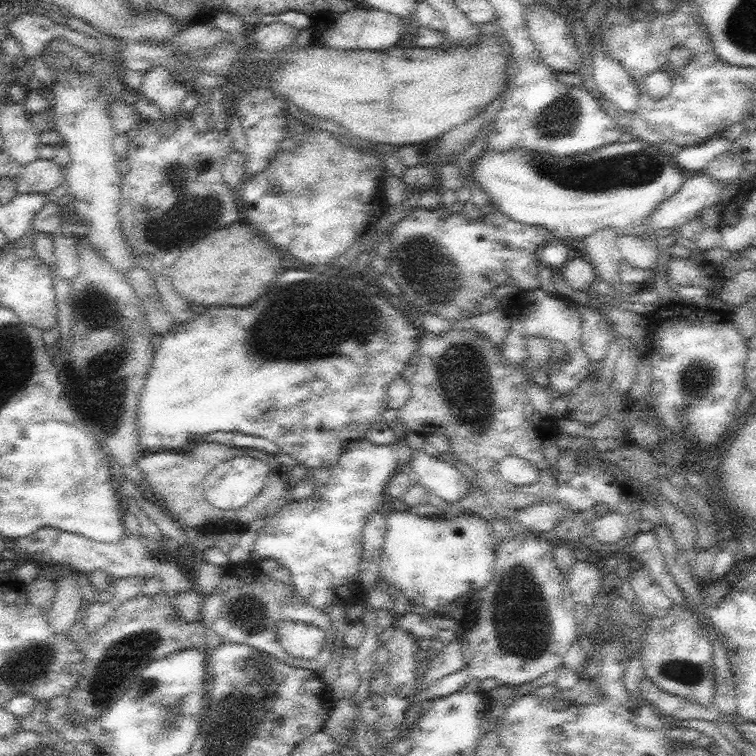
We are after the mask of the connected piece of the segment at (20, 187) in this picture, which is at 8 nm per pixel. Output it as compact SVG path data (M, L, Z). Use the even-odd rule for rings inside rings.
M38 159L28 163L14 178L16 192L20 194L48 194L65 182L67 169L60 167L53 159Z

